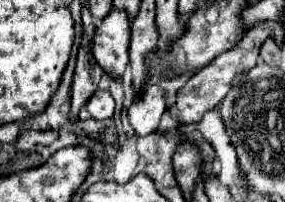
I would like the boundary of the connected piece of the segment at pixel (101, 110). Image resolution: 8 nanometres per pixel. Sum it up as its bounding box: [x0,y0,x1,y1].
[86,88,114,120]

